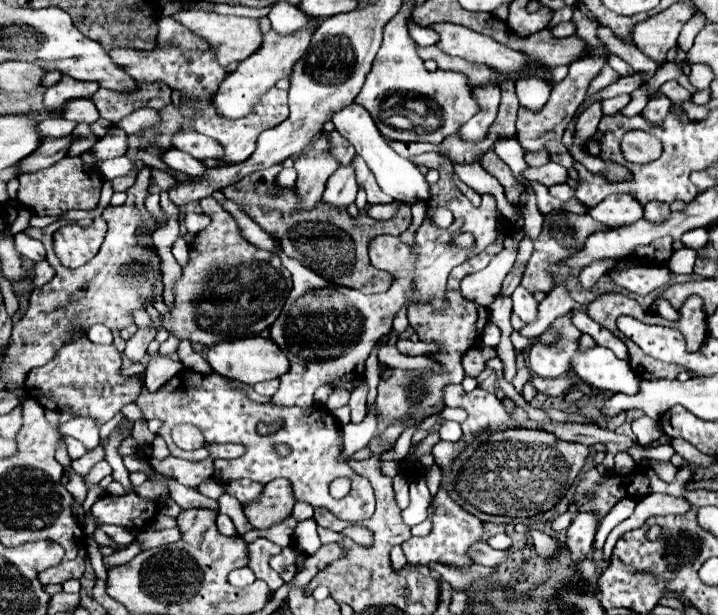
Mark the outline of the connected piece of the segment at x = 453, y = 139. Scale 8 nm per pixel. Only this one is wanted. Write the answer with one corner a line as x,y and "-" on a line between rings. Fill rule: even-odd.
456,132
446,140
444,144
440,146
434,146
436,152
442,152
442,154
448,154
452,156
456,162
472,162
476,154
485,153
489,148
493,148
493,145
498,137
491,137
491,132
487,133
487,138
480,143
470,144
461,140
460,135
-
490,137
490,138
489,138

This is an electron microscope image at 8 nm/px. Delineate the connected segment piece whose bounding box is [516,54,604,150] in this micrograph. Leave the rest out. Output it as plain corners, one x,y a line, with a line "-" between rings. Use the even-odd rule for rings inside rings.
590,54
590,56
582,58
582,60
572,62
568,76
552,88
552,96
550,96
548,104
540,112
532,112
532,110
526,110
526,108
518,110
518,120
516,120
518,134
516,136
518,136
518,142
522,144
524,150
542,150
546,142
562,140
566,124
572,120
572,116
578,110
580,102
584,102
586,90
588,90
590,82
594,80
594,76
600,72
602,66
604,66
604,58
600,58
600,54
598,54
598,58
596,58
596,54

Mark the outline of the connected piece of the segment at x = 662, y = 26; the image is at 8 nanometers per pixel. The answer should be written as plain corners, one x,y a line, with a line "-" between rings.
690,2
672,4
668,10
650,16
632,28
632,42
652,60
666,62
666,52
676,46
682,26
692,18

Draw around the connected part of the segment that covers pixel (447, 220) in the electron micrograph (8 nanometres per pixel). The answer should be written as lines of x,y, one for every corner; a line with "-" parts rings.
426,210
426,216
432,220
432,224
436,224
438,228
448,228
454,220
450,210

